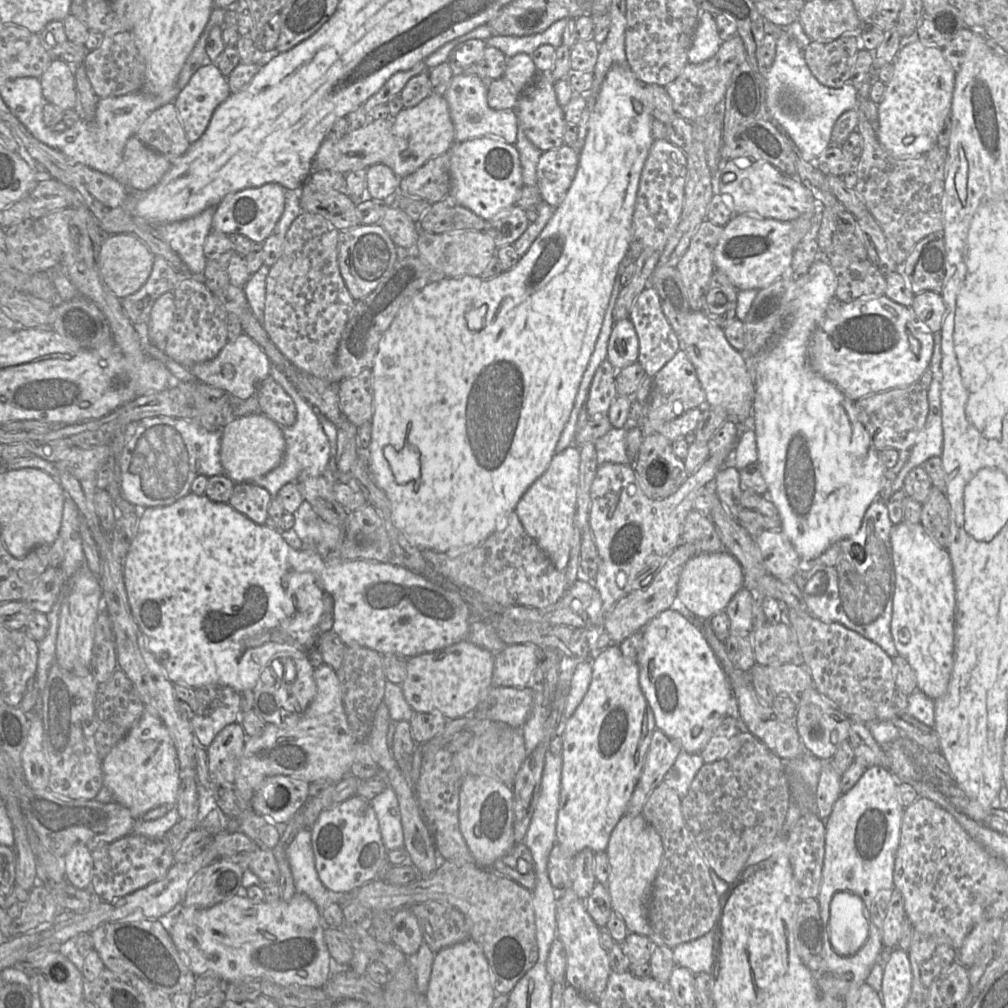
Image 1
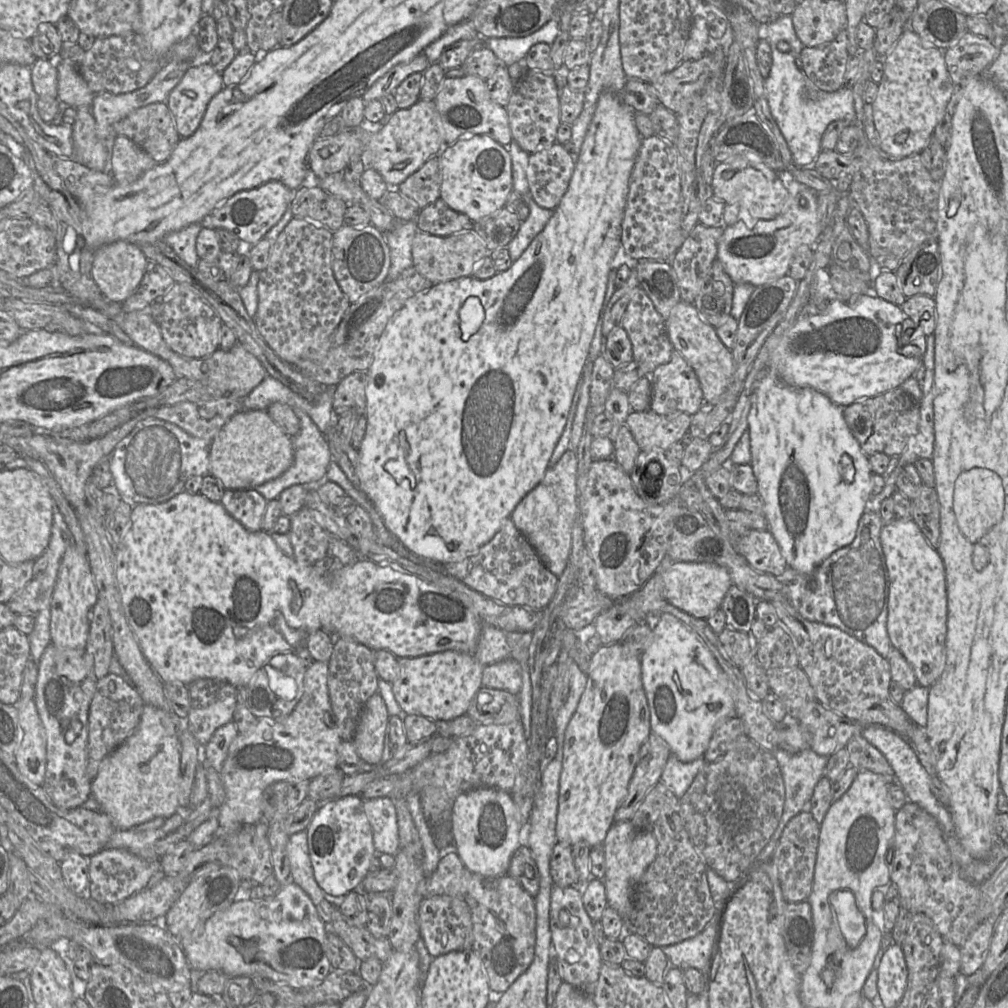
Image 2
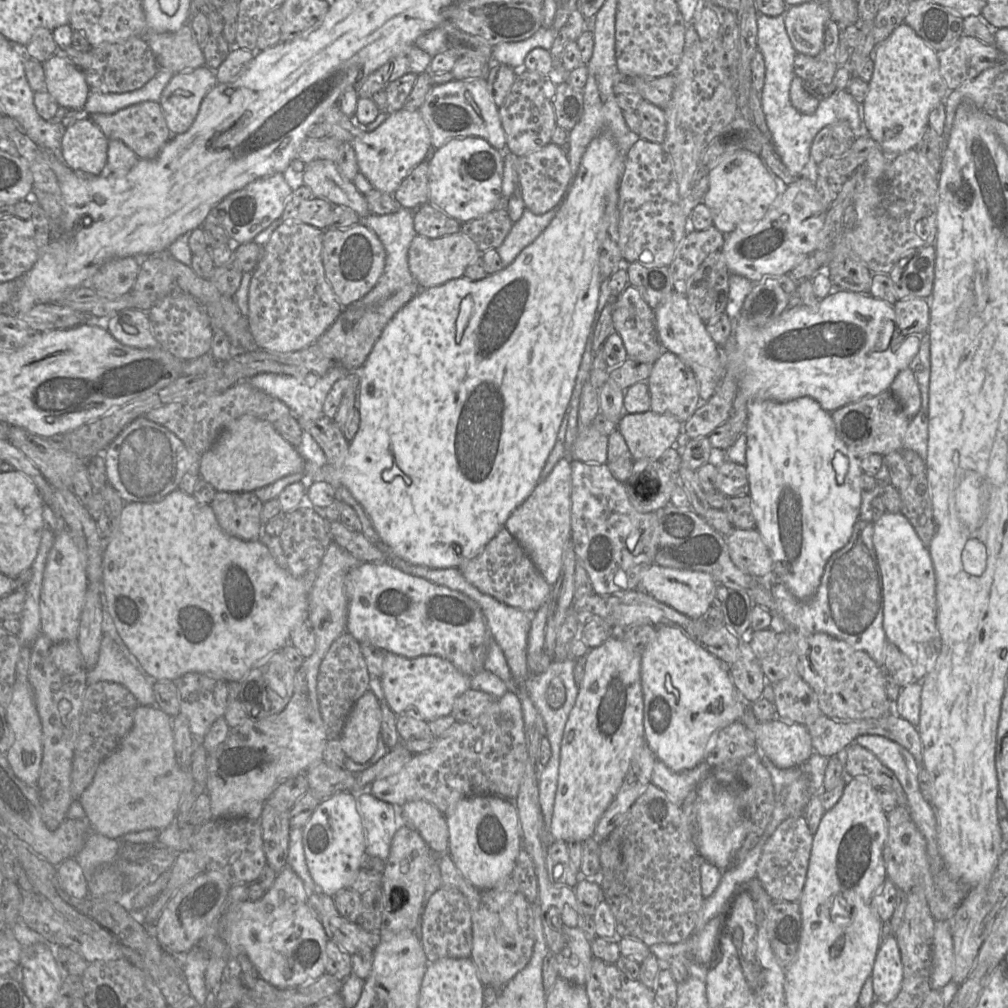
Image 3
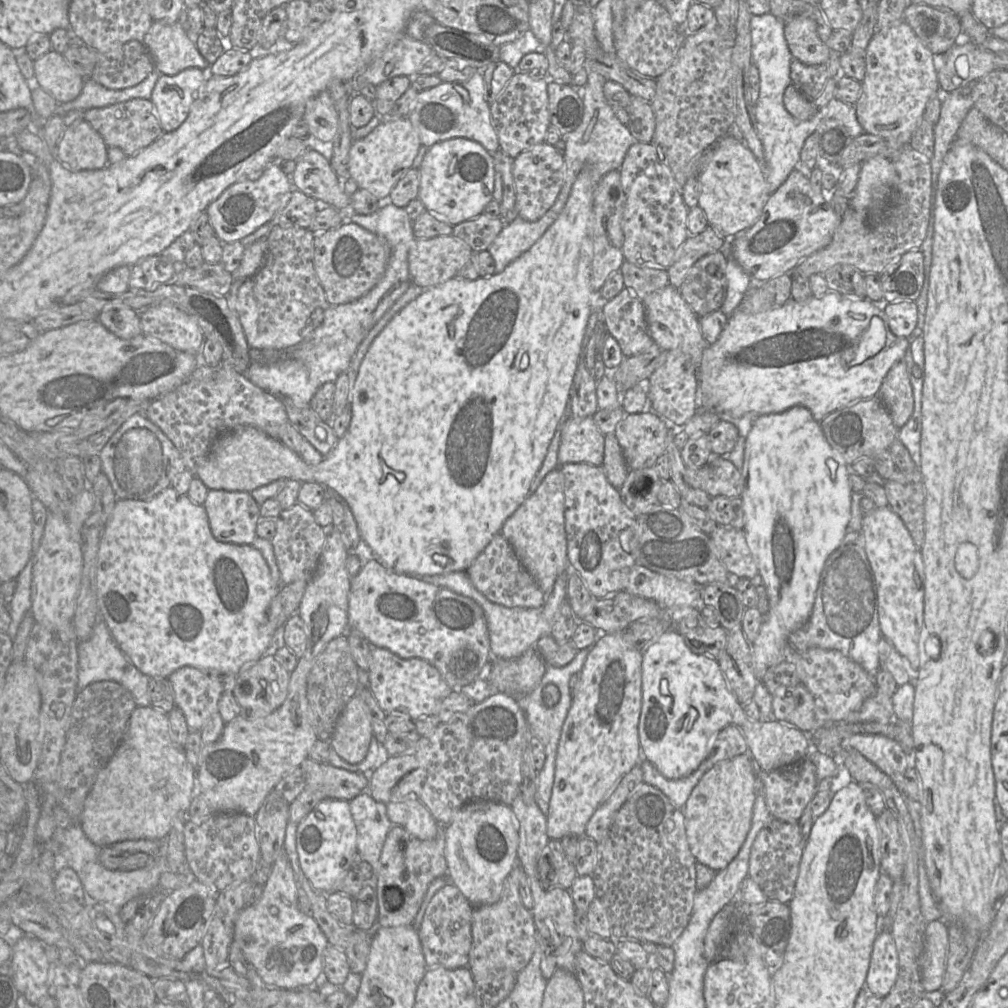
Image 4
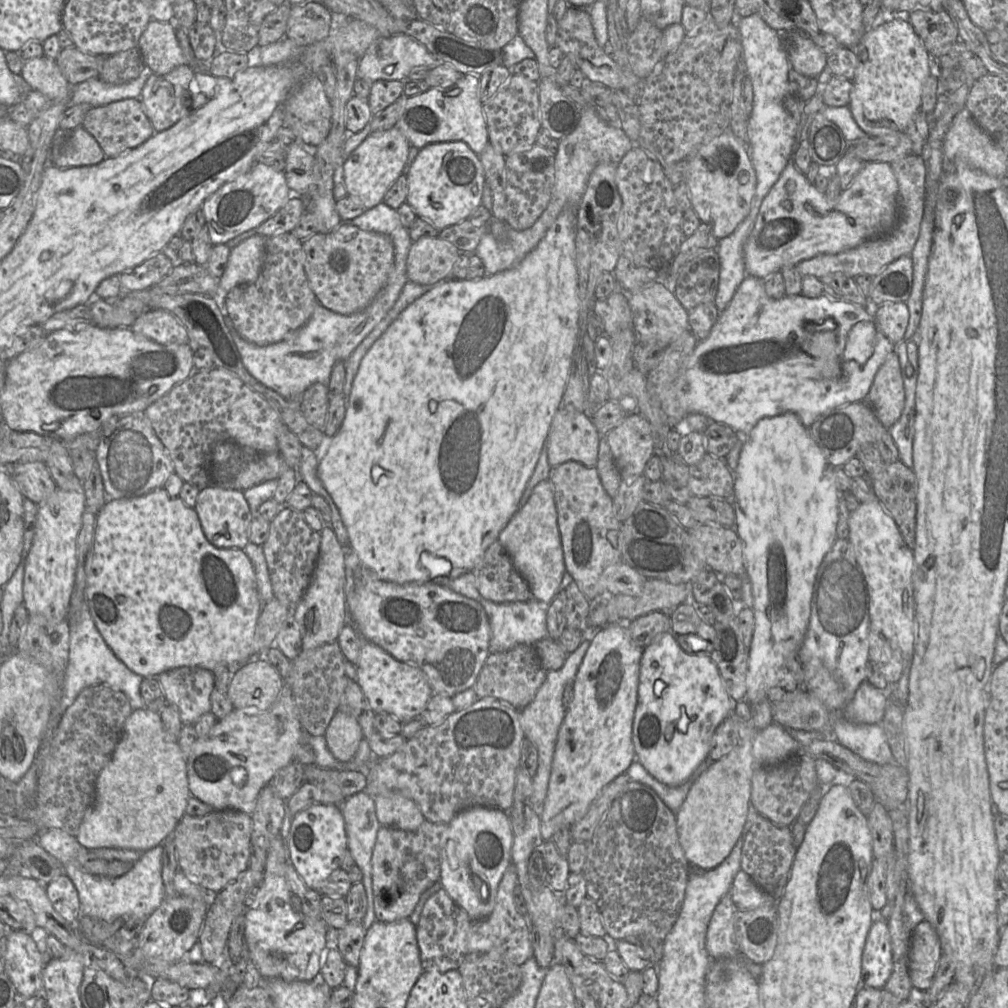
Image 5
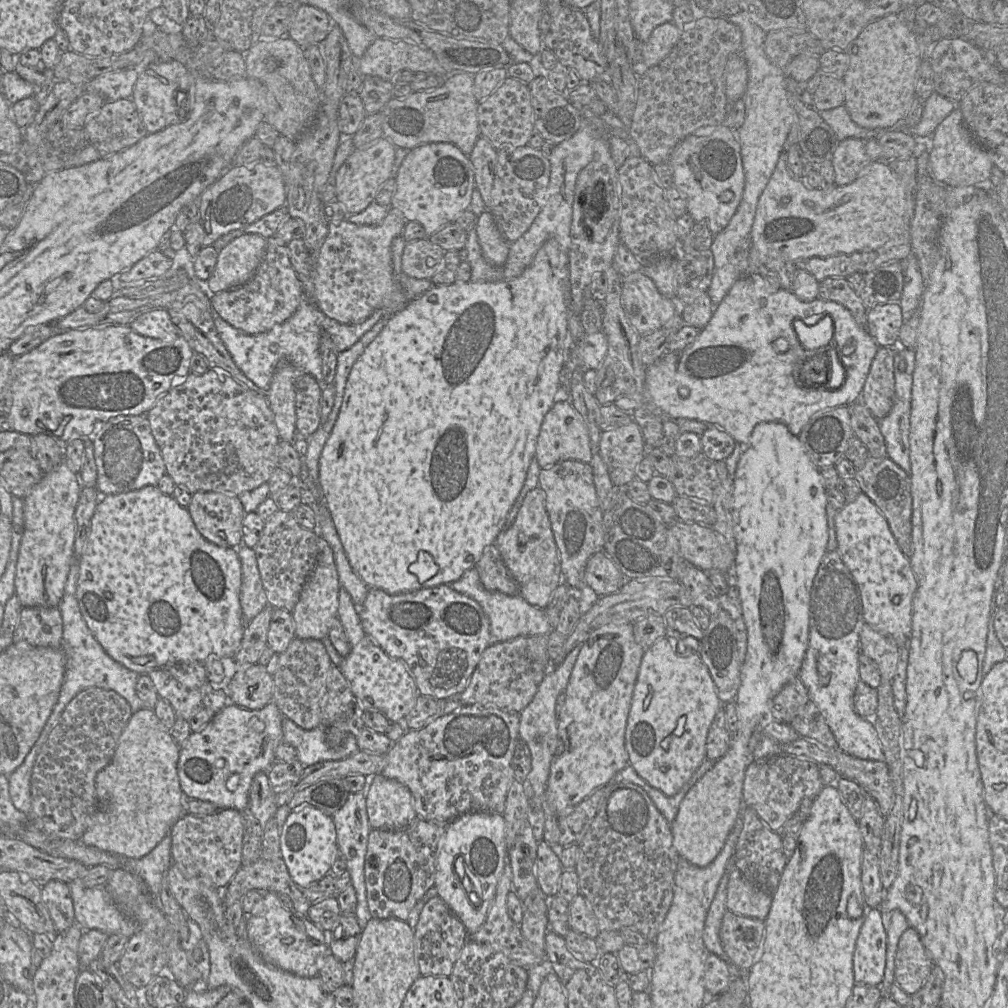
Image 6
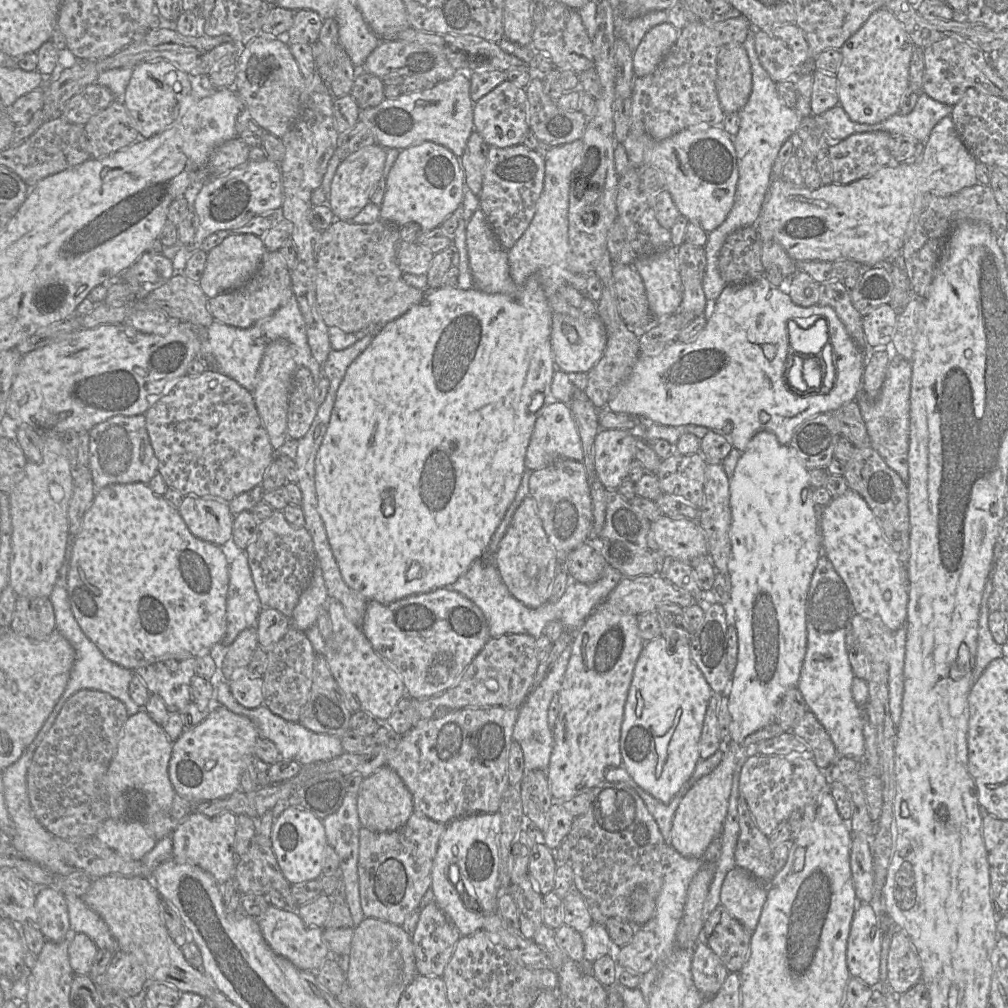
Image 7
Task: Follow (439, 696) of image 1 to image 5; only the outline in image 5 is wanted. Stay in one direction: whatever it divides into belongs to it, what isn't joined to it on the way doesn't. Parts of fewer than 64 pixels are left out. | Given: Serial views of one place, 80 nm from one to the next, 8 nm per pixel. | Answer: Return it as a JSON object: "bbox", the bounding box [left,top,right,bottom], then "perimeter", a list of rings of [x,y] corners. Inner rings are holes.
{"bbox":[356,637,433,723],"perimeter":[[[361,637],[360,656],[356,664],[357,684],[375,713],[389,714],[401,723],[420,716],[433,691],[424,672],[415,665],[398,661],[381,647]]]}

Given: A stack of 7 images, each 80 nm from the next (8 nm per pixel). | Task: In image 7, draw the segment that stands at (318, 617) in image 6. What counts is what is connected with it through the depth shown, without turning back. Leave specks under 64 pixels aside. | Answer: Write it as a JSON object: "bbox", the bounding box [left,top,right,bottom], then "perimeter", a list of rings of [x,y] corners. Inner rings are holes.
{"bbox":[291,565,329,632],"perimeter":[[[317,565],[308,586],[300,595],[293,611],[291,625],[305,632],[311,626],[316,625],[320,612],[328,607],[329,601],[323,573]]]}

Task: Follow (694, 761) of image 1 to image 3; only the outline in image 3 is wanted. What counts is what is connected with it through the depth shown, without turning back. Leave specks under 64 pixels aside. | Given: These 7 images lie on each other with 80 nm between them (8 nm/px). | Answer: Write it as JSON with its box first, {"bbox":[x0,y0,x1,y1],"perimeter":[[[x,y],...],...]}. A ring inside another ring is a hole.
{"bbox":[651,761,711,807],"perimeter":[[[656,761],[651,783],[662,789],[671,802],[681,807],[690,791],[698,787],[700,782],[709,775],[711,769],[710,764],[702,761],[692,769],[674,772],[663,762]]]}

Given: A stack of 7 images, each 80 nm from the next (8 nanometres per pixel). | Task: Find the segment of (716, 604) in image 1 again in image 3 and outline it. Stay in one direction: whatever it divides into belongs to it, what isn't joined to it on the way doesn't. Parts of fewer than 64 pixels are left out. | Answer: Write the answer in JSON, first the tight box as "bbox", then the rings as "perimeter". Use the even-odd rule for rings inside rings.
{"bbox":[638,564,716,619],"perimeter":[[[652,564],[642,574],[638,589],[645,591],[659,602],[670,606],[691,619],[700,619],[706,615],[712,606],[716,587],[716,581],[706,572]]]}

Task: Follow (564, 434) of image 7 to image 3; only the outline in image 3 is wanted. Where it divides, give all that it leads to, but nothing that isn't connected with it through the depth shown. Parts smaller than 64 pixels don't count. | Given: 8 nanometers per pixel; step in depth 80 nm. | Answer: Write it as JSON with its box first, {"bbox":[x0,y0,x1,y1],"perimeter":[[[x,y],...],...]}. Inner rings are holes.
{"bbox":[567,425,608,464],"perimeter":[[[590,425],[578,432],[577,438],[567,456],[571,460],[605,464],[607,454],[608,435],[602,434],[594,425]]]}

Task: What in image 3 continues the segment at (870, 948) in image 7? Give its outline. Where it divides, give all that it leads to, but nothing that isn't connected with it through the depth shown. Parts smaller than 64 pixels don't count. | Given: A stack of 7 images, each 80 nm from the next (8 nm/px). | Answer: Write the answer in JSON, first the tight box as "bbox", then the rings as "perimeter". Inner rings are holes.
{"bbox":[870,936,903,1005],"perimeter":[[[894,936],[882,938],[870,977],[875,1000],[887,1005],[899,994],[903,980],[903,965]]]}

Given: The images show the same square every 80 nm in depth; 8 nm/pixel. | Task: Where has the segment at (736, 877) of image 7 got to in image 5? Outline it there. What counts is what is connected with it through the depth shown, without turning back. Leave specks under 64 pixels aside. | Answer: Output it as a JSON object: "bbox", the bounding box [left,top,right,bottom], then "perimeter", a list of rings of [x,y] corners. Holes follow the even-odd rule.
{"bbox":[731,870,777,910],"perimeter":[[[740,870],[733,879],[731,899],[738,910],[754,910],[776,904],[777,900],[762,890],[744,871]]]}

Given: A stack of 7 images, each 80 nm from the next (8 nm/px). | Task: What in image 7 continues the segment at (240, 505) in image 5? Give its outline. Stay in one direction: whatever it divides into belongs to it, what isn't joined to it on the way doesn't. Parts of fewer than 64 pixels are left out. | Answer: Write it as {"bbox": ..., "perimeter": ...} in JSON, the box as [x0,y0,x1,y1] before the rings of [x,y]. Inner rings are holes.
{"bbox":[178,495,234,546],"perimeter":[[[185,495],[178,512],[197,538],[223,546],[232,538],[234,515],[228,501]]]}

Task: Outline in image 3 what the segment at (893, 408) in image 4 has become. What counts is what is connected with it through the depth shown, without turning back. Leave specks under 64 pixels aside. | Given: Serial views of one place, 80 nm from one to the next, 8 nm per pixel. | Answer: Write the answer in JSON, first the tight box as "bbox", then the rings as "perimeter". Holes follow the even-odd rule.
{"bbox":[889,369,921,419],"perimeter":[[[912,369],[901,370],[893,380],[889,391],[900,404],[903,412],[912,419],[921,407],[921,393]]]}

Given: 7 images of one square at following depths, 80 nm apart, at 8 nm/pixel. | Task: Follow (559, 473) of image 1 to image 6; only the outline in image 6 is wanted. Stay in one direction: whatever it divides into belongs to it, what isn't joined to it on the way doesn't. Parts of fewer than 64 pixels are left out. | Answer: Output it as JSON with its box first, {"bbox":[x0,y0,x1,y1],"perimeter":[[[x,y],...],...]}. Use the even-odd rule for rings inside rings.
{"bbox":[495,486,563,609],"perimeter":[[[537,486],[526,495],[514,522],[506,530],[501,531],[495,544],[507,570],[519,585],[519,595],[532,606],[545,609],[554,590],[563,582],[563,576],[559,551],[546,510],[546,494],[541,487]]]}

